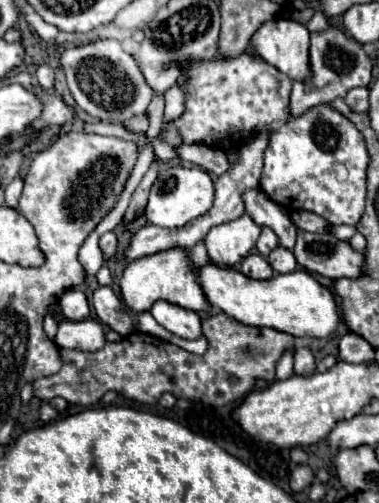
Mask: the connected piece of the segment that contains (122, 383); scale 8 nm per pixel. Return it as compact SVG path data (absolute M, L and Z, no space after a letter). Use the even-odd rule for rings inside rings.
M222 312L204 322L204 336L208 338L208 350L204 356L190 354L144 332L132 332L118 342L106 342L104 348L96 352L60 348L60 372L32 382L34 396L40 400L62 396L70 404L92 406L106 394L106 390L114 390L144 404L154 404L160 394L170 392L176 398L224 406L254 390L258 380L272 382L280 356L294 352L294 338L290 334L274 328L244 326Z

